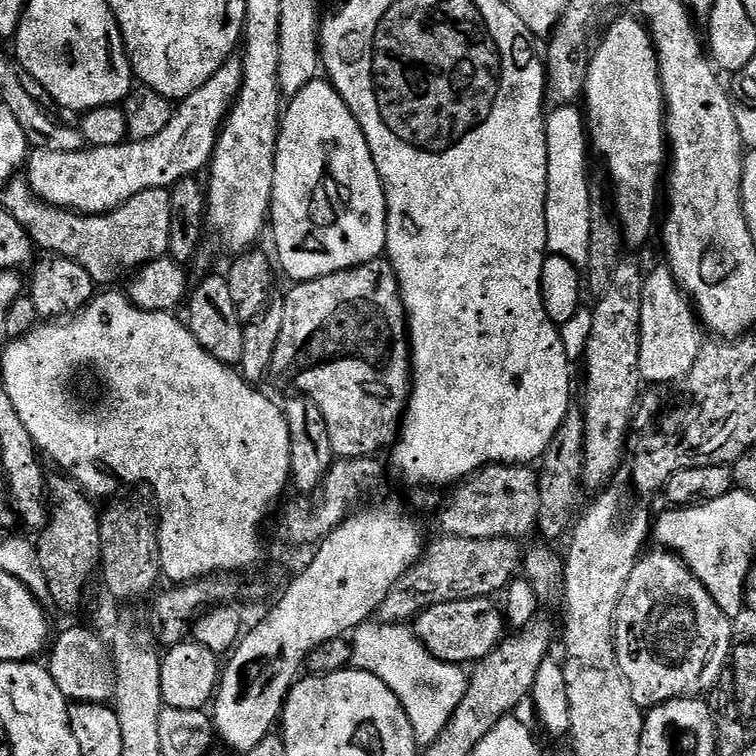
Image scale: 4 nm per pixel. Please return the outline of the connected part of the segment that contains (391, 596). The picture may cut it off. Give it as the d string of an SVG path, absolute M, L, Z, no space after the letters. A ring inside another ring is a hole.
M444 536L425 549L420 562L406 572L388 592L380 606L380 616L385 623L413 621L432 605L455 600L469 600L503 593L510 581L521 571L522 548L515 539L495 537L492 540L475 540Z

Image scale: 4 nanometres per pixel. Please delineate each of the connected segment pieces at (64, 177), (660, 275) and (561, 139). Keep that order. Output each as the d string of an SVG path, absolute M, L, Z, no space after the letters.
M233 58L226 61L218 70L218 74L214 74L214 78L206 82L206 86L194 90L194 94L190 94L175 105L170 126L166 126L162 134L154 134L154 138L149 140L125 142L105 148L85 147L84 151L74 154L54 154L54 150L33 151L26 165L26 179L29 186L39 199L45 204L54 205L55 208L67 208L85 214L103 214L114 211L130 198L142 194L142 190L171 189L179 180L187 180L200 174L196 172L203 173L209 167L216 149L216 139L220 136L224 119L228 117L228 112L232 108L232 101L240 92L240 80L243 76L243 59Z
M666 264L656 267L645 277L643 286L642 322L640 323L640 342L639 342L639 372L641 379L649 385L660 386L666 382L676 380L683 381L689 374L697 361L700 347L704 343L704 335L699 317L695 312L691 299L687 293L677 283L671 268Z
M556 106L547 113L546 150L546 242L551 255L561 256L577 266L588 263L590 254L591 210L594 203L588 189L588 156L590 137L586 131L586 116L576 106Z

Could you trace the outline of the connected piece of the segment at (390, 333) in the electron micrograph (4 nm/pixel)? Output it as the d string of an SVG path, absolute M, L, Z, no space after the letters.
M388 259L371 260L359 264L356 268L347 268L334 274L319 276L313 280L302 280L291 285L288 296L283 297L284 313L282 314L282 330L278 334L278 346L274 346L274 362L272 372L282 379L289 380L295 391L308 396L322 410L322 418L326 418L326 430L330 430L330 446L334 446L337 457L346 460L362 460L375 457L384 447L395 445L398 439L404 409L408 406L408 398L412 395L412 350L408 339L408 322L404 314L404 303L400 297L400 283L396 271Z

